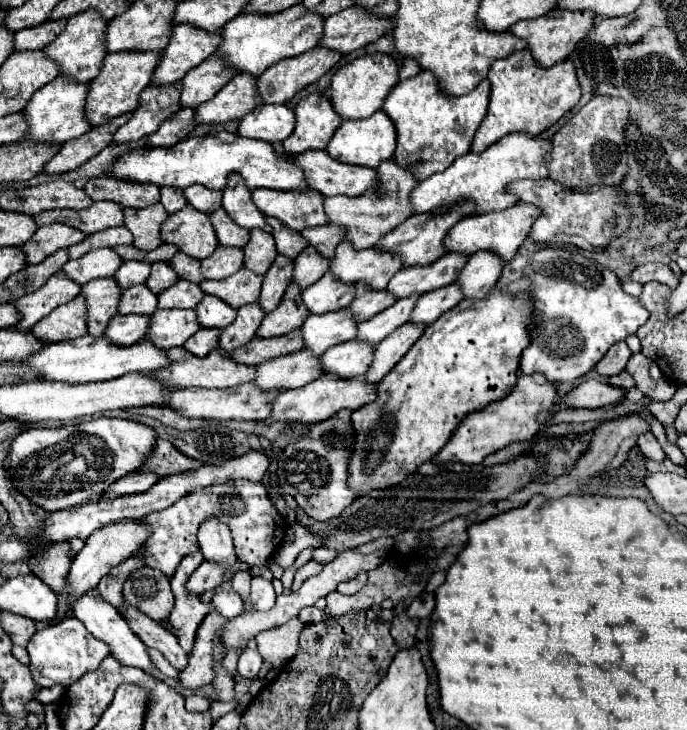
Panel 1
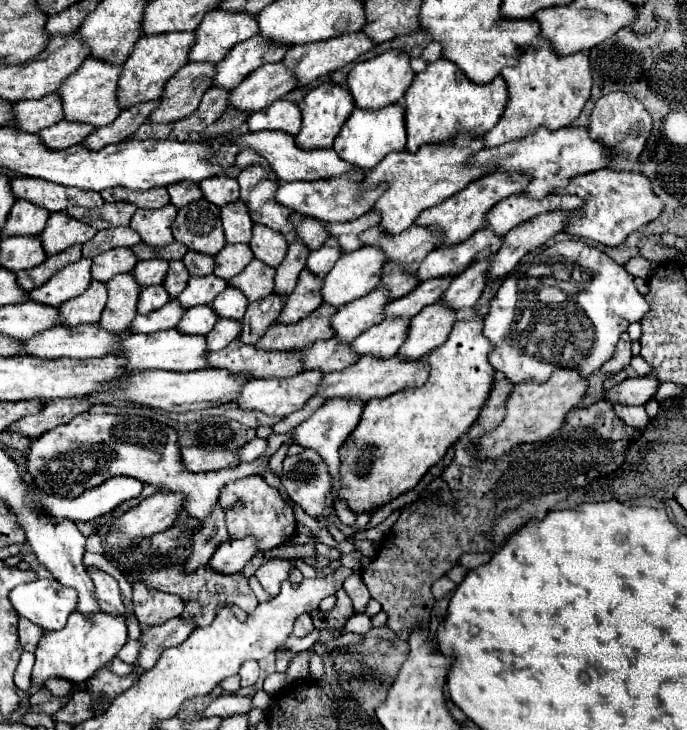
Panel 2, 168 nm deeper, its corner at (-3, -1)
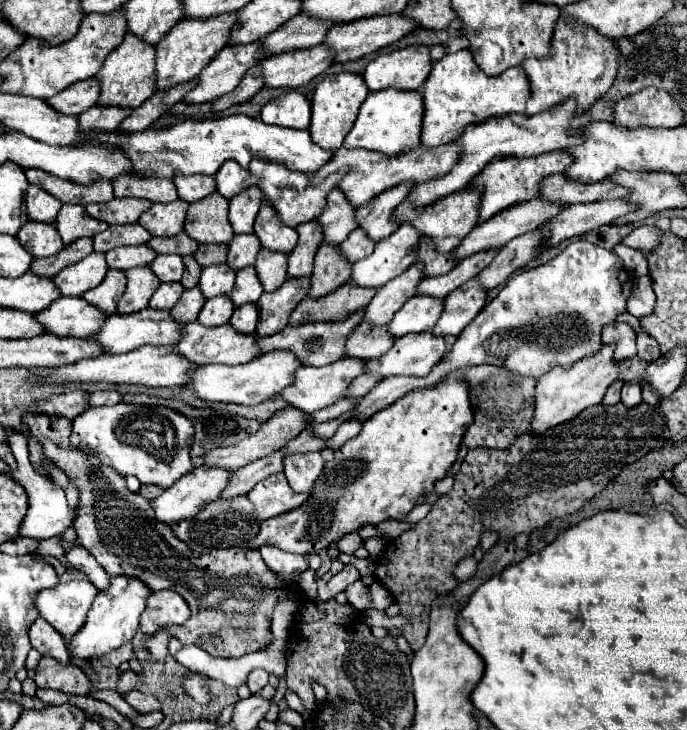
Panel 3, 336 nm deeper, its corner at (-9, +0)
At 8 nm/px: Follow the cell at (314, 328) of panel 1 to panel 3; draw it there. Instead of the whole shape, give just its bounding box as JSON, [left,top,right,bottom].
[362,263,422,327]

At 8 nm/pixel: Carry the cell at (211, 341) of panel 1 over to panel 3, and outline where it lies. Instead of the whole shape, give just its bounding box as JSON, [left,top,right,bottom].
[230,303,258,333]

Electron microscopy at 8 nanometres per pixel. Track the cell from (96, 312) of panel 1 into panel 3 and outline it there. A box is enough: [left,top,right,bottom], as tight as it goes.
[116,267,160,315]

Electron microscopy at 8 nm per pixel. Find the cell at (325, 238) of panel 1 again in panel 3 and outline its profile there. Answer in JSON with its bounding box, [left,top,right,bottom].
[356,183,414,243]

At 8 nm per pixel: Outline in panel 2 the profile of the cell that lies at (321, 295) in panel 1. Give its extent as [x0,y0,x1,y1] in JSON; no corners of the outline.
[322,246,386,306]

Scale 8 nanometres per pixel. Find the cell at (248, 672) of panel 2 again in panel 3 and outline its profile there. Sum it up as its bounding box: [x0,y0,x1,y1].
[246,669,268,693]

